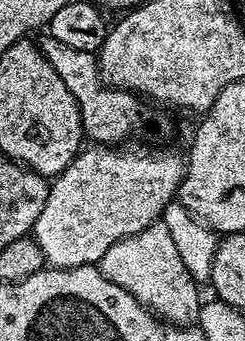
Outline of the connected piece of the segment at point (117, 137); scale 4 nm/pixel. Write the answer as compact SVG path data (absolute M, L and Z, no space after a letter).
M49 36L43 38L40 42L42 55L52 68L56 68L56 76L64 80L68 92L72 92L80 108L83 135L94 144L122 144L124 140L133 139L135 135L130 126L138 126L138 118L142 118L142 110L147 103L128 90L112 90L105 85L98 74L98 60L94 54L68 48L68 44L60 44L60 40Z

